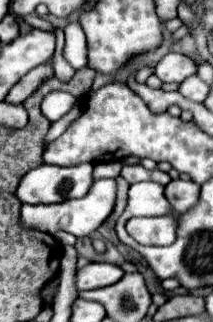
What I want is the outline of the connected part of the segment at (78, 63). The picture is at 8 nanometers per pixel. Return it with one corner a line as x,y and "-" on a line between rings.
68,23
66,29
66,47
64,57
74,69
88,67
88,49
86,49
86,35
78,23

